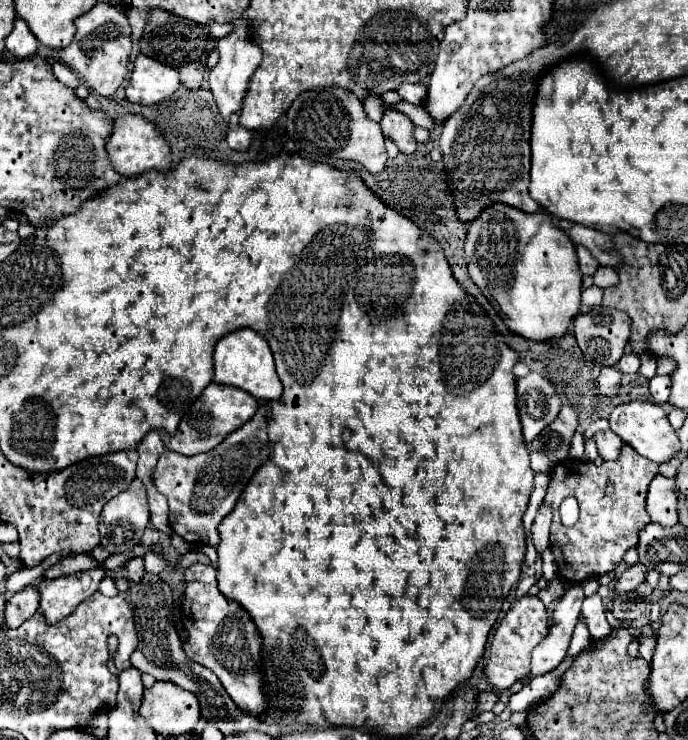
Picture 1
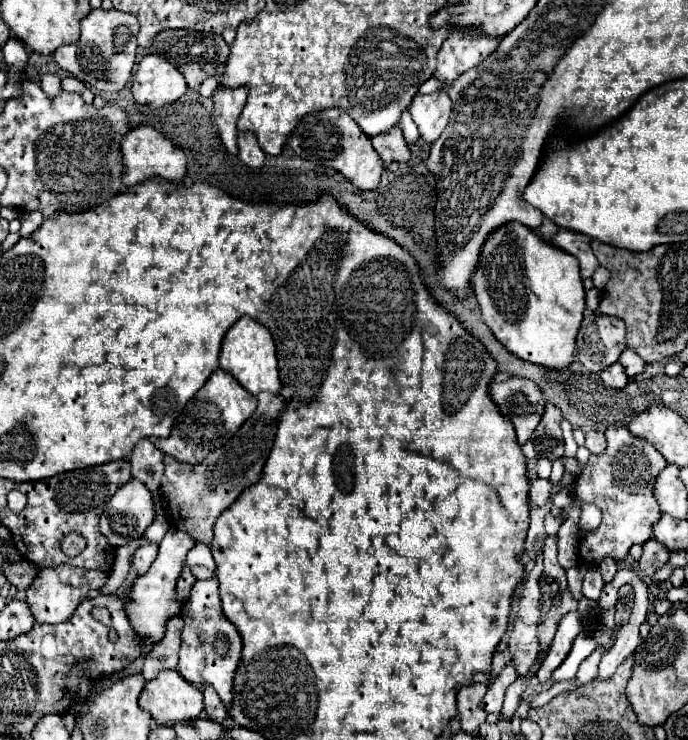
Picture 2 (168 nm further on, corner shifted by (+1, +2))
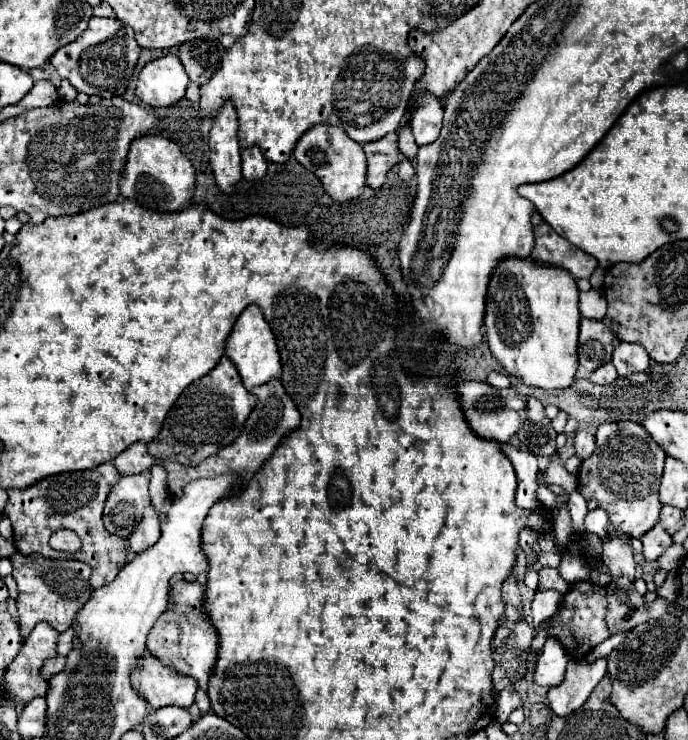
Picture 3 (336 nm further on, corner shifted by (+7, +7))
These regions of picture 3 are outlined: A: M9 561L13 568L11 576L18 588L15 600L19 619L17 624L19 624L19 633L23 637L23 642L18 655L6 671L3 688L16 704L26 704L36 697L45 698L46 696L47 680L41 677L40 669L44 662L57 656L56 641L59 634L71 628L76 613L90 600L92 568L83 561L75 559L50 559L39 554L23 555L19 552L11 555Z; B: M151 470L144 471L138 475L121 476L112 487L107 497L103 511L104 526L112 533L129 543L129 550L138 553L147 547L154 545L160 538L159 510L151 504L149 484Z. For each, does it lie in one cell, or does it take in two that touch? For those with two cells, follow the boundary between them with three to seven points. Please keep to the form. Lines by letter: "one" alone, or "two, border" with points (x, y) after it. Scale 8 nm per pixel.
A: two, border (58, 634), (44, 621), (40, 621), (24, 640)
B: two, border (150, 504), (143, 509), (141, 517), (127, 539)

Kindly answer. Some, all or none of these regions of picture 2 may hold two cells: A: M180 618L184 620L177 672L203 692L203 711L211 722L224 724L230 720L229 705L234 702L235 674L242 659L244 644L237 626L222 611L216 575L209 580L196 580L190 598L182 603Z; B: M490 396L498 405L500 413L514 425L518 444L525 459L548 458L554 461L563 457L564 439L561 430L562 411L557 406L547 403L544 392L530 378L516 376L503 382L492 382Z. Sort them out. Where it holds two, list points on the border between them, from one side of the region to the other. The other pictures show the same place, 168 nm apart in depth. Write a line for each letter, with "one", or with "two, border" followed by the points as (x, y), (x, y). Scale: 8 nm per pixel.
A: two, border (200, 686), (202, 684), (210, 684), (214, 691), (228, 705)
B: two, border (547, 403), (535, 430), (521, 445)

